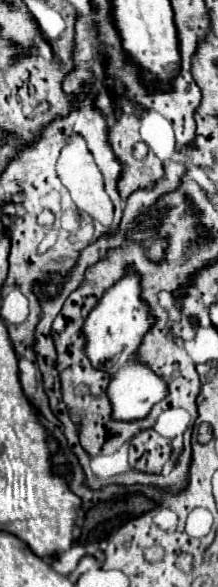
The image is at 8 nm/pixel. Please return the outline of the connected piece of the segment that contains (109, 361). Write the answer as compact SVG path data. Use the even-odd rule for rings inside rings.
M126 267L126 275L102 295L82 327L86 339L86 357L90 359L94 369L106 371L110 375L106 395L112 405L112 419L116 421L144 419L148 417L152 407L168 395L168 383L160 375L156 375L146 363L142 363L138 355L138 347L144 335L156 323L156 319L150 315L148 303L142 299L140 281L142 277L132 267Z

